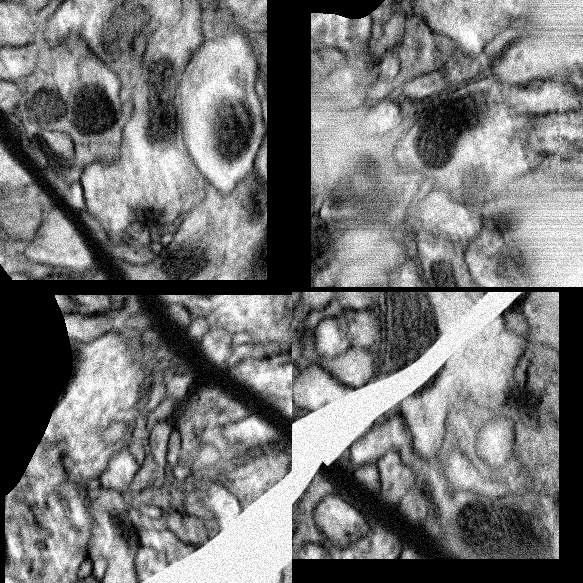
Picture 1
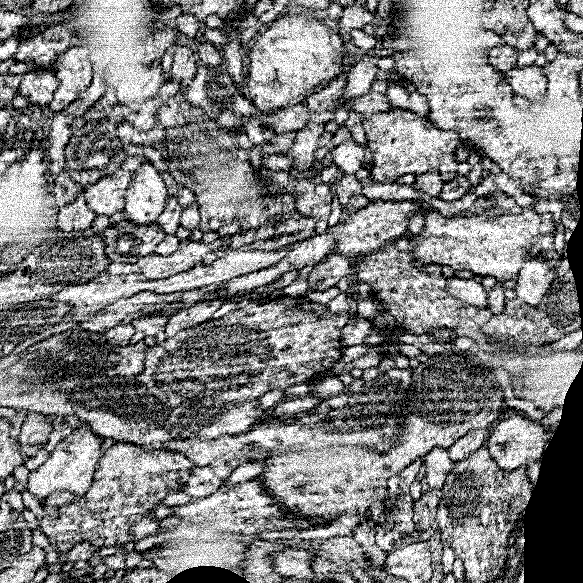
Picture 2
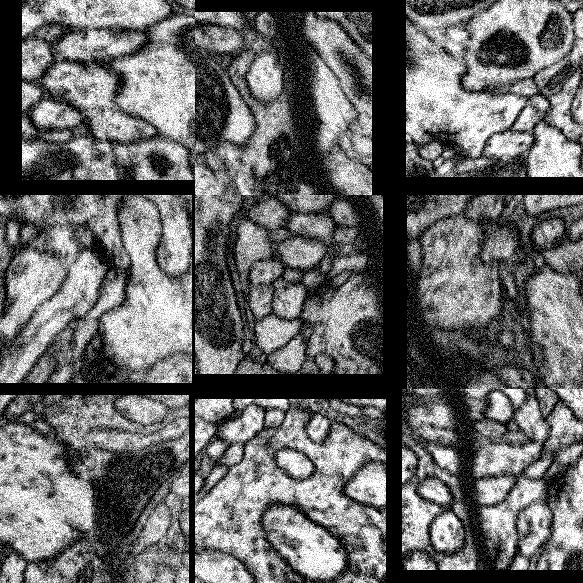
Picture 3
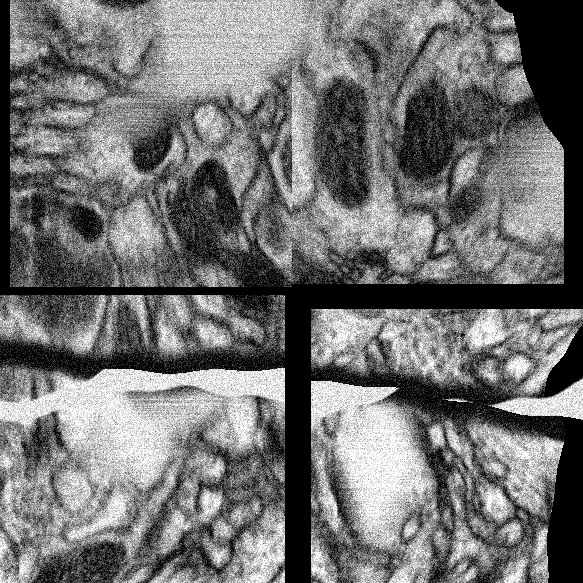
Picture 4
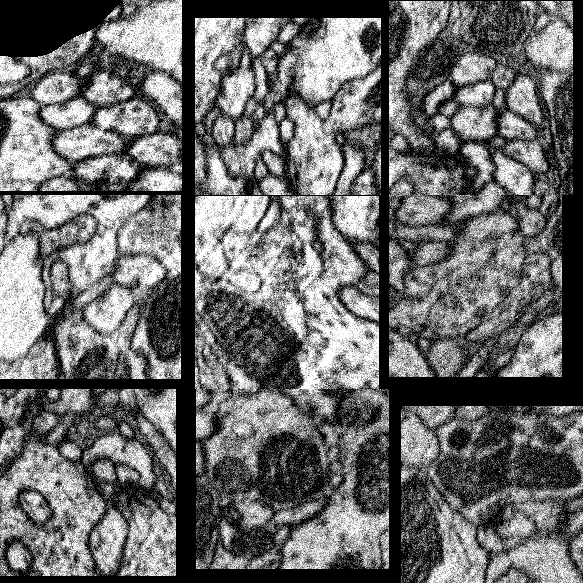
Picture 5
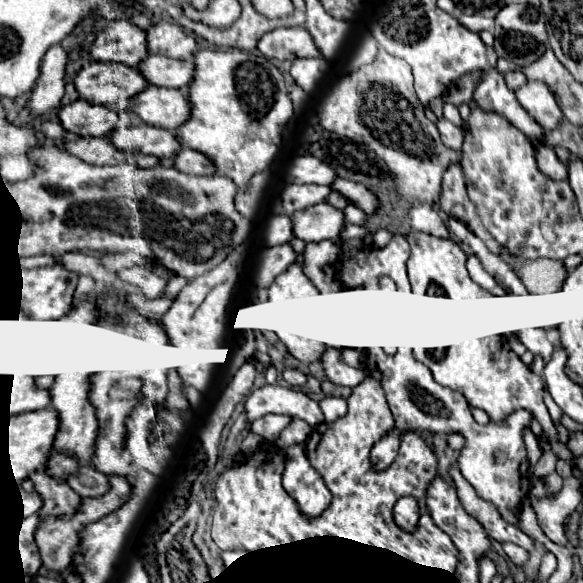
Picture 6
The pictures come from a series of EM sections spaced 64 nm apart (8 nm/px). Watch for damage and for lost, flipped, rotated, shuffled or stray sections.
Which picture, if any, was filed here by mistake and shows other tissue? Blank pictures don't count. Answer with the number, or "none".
2

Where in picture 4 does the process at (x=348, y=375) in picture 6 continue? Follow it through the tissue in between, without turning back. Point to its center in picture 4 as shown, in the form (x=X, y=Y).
(x=277, y=463)

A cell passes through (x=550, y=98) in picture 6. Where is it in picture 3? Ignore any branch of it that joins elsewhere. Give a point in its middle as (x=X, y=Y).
(x=508, y=146)

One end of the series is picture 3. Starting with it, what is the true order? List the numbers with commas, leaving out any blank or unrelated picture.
3, 1, 4, 5, 6

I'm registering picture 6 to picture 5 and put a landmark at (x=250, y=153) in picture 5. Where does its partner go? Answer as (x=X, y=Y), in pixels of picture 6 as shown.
(x=570, y=455)

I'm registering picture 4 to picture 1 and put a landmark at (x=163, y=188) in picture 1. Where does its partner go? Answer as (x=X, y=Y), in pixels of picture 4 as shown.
(x=348, y=235)

